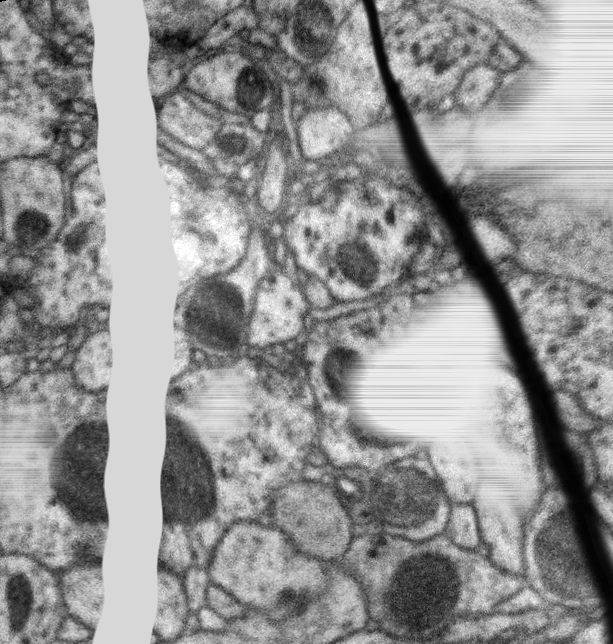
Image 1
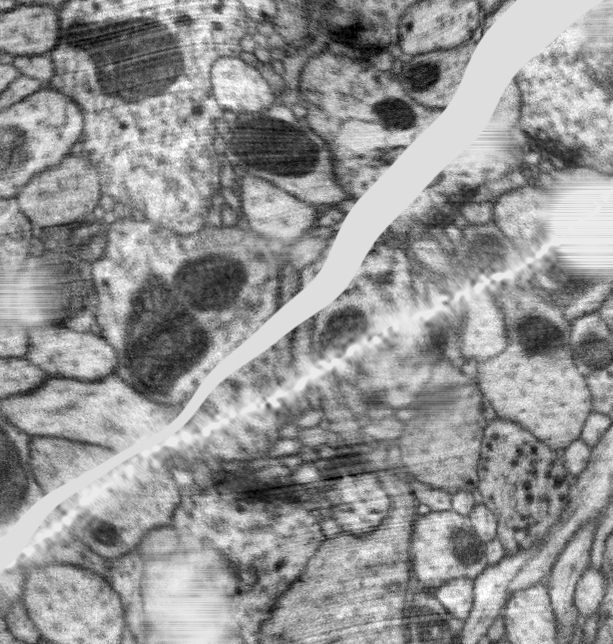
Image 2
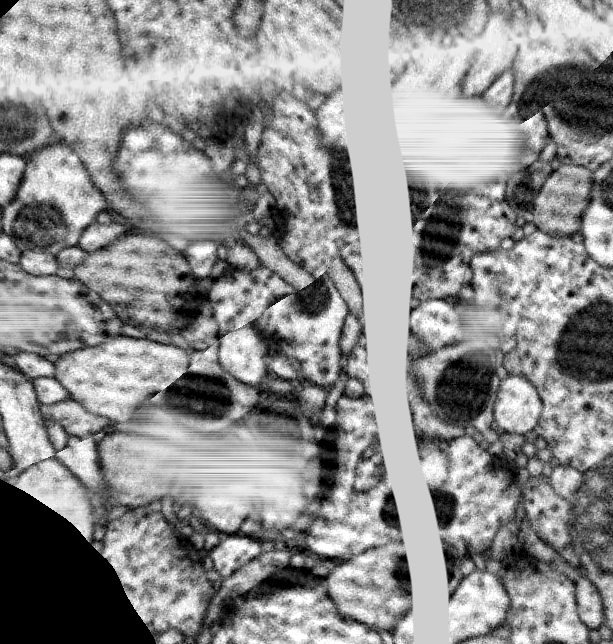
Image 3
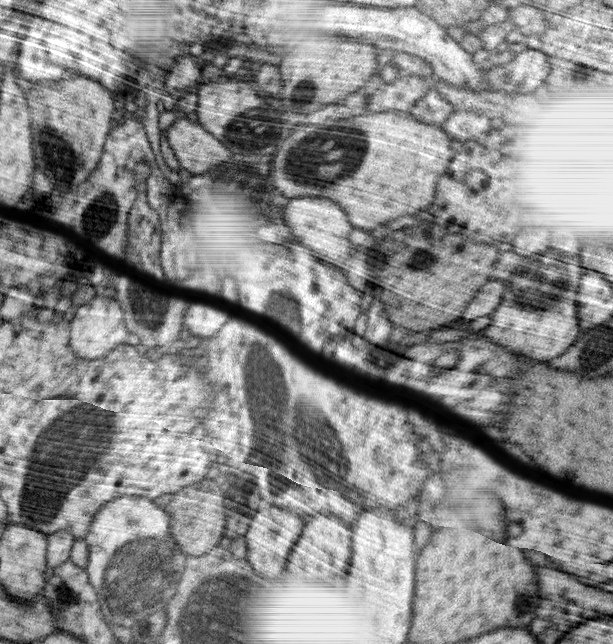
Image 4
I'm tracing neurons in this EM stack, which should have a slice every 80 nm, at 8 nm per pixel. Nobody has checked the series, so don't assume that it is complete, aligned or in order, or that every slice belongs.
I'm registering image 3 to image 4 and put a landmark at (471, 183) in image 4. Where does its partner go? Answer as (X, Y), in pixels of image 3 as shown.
(64, 328)

